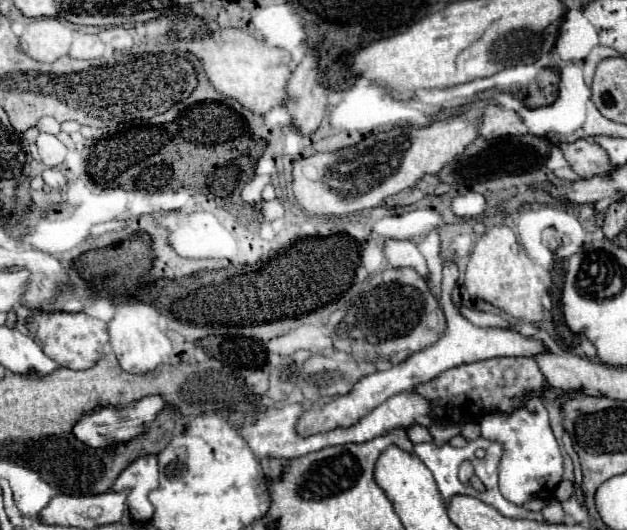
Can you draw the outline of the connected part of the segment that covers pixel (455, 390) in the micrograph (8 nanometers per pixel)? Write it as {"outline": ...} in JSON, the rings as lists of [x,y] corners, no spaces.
{"outline":[[[510,356],[510,358],[490,358],[450,368],[440,376],[436,376],[434,380],[418,384],[414,392],[430,400],[432,418],[438,424],[466,424],[466,422],[478,422],[480,418],[492,412],[510,414],[516,408],[522,408],[530,396],[540,394],[544,382],[546,378],[542,376],[534,358]]]}

